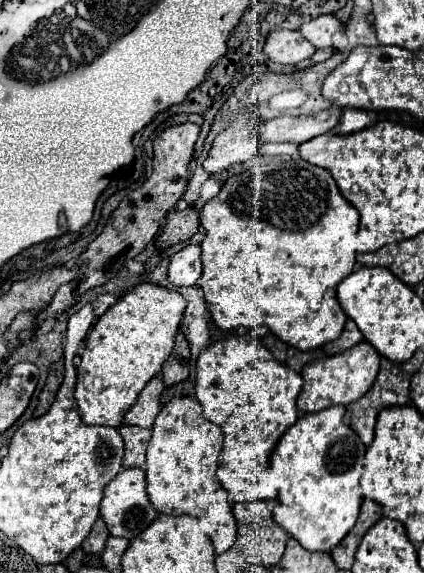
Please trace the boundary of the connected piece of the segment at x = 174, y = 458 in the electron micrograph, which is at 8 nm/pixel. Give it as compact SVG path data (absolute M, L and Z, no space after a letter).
M197 373L195 381L194 395L173 397L155 419L145 461L147 495L159 513L205 517L219 527L223 525L223 537L231 541L235 539L235 517L227 493L215 477L217 455L223 449L223 431L203 417L197 403Z

